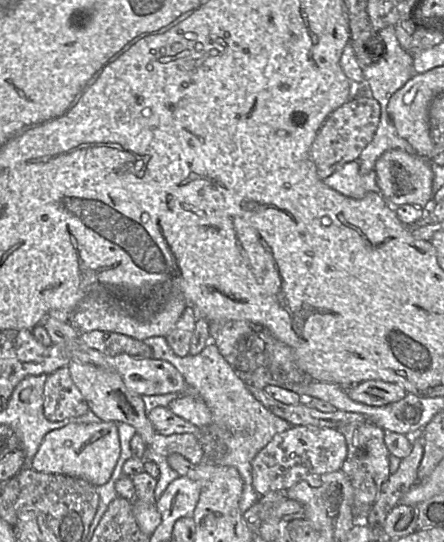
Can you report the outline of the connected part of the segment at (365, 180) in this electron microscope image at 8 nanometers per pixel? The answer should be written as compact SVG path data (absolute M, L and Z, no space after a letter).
M357 160L344 164L323 181L342 195L355 199L361 199L369 192L381 192L376 183L375 169L361 174Z

